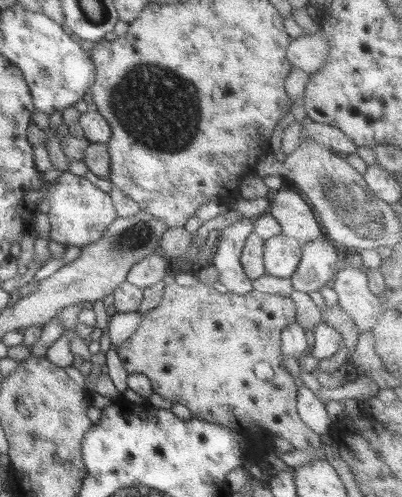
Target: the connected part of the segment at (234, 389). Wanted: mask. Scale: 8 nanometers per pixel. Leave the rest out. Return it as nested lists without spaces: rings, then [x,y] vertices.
[[[193,272],[197,278],[197,282],[191,286],[182,286],[176,282],[168,284],[164,287],[164,294],[162,300],[158,303],[158,306],[152,308],[150,311],[137,314],[139,320],[137,330],[130,336],[128,341],[115,347],[116,353],[122,360],[124,369],[129,373],[140,373],[145,375],[150,381],[154,392],[158,393],[168,399],[173,404],[181,403],[186,406],[192,416],[202,419],[208,423],[216,423],[216,425],[222,425],[222,427],[228,427],[228,429],[234,429],[234,425],[238,425],[238,411],[242,411],[242,415],[250,415],[250,419],[254,419],[254,423],[258,423],[258,427],[262,427],[268,432],[270,437],[278,436],[282,439],[286,439],[294,450],[308,451],[312,449],[318,449],[322,446],[322,439],[318,433],[310,430],[310,427],[306,426],[306,423],[300,418],[297,409],[297,390],[298,387],[294,384],[295,377],[286,370],[284,364],[282,364],[283,356],[281,355],[281,333],[285,327],[295,323],[297,314],[297,305],[291,297],[280,297],[277,295],[270,295],[250,290],[245,296],[233,294],[230,291],[220,292],[216,288],[206,285],[201,282],[196,272]]]

